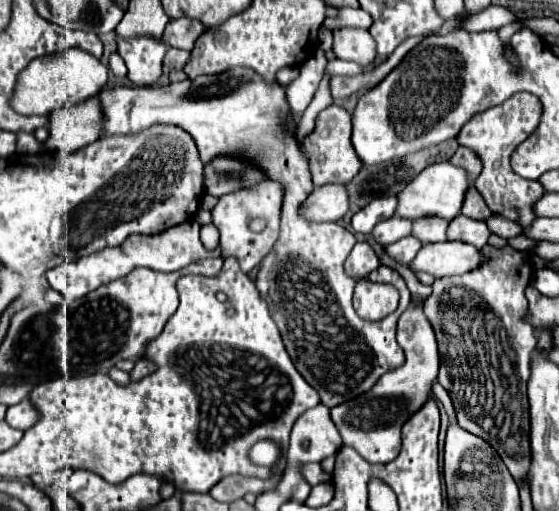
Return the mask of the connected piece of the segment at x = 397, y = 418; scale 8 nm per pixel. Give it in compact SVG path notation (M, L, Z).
M411 303L409 309L399 317L397 341L405 351L405 365L385 373L373 389L353 401L345 401L331 409L331 419L339 429L343 443L353 447L369 463L387 463L399 455L401 449L401 427L403 423L423 407L431 395L431 385L439 371L439 353L435 333L423 315L423 303Z

